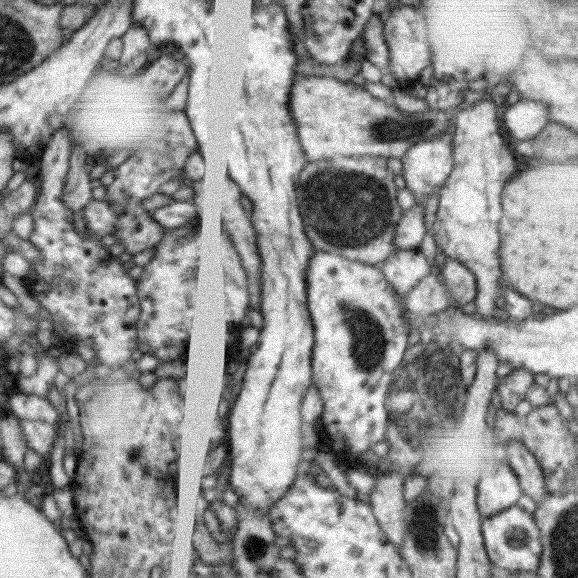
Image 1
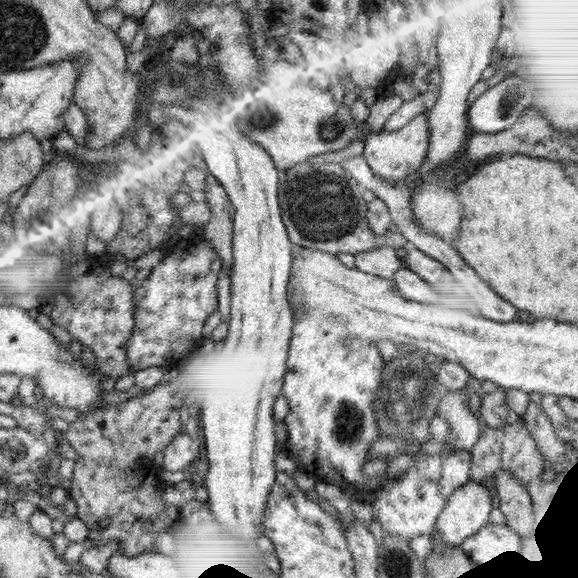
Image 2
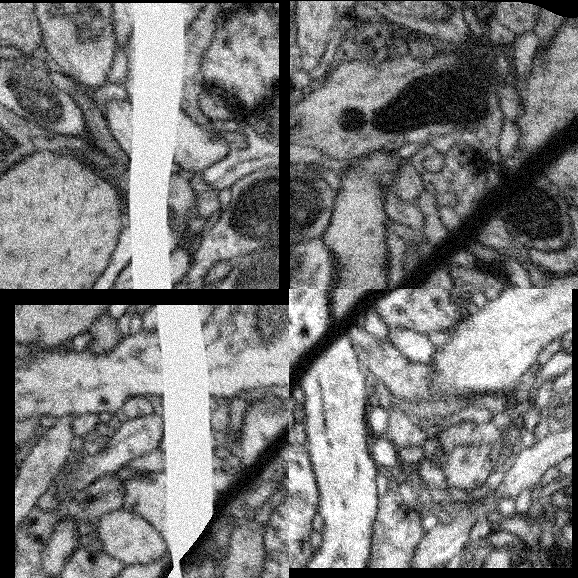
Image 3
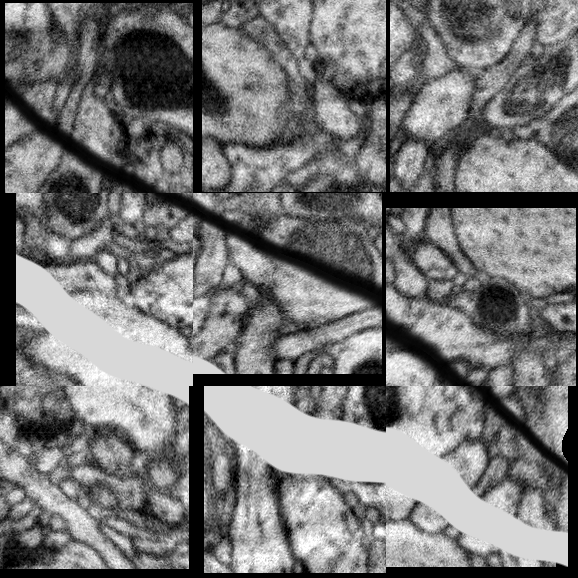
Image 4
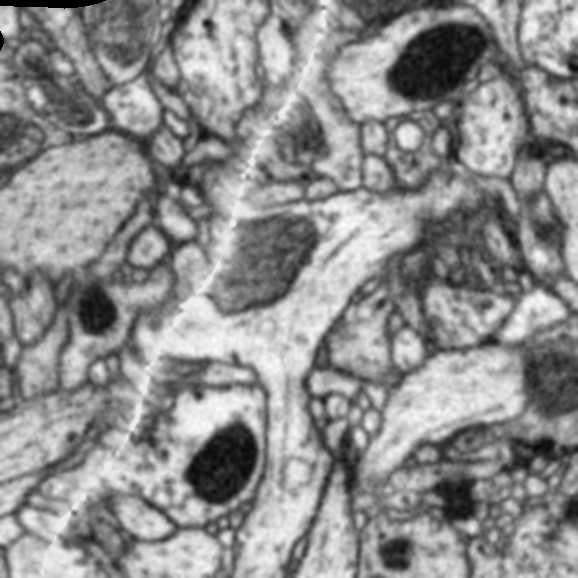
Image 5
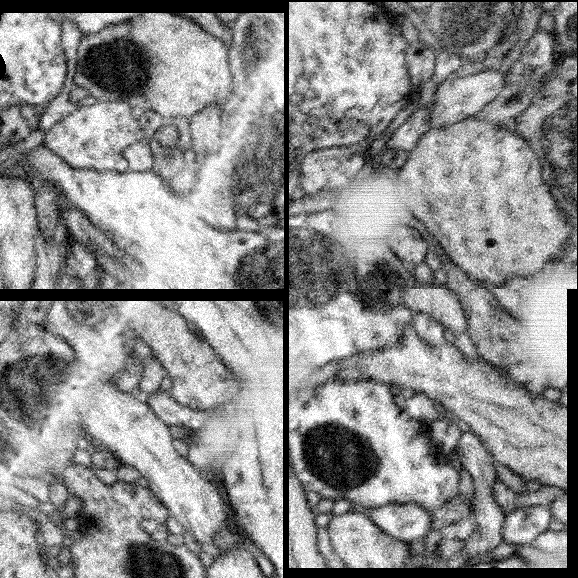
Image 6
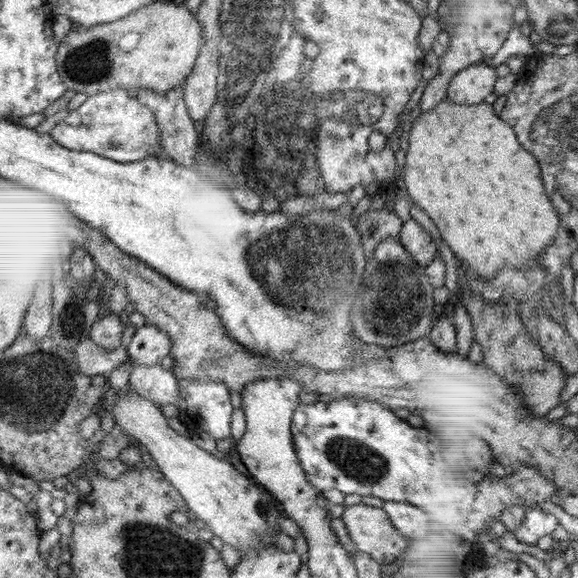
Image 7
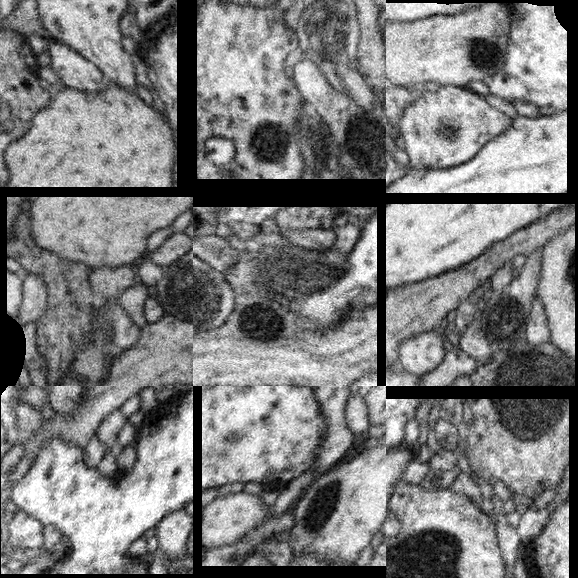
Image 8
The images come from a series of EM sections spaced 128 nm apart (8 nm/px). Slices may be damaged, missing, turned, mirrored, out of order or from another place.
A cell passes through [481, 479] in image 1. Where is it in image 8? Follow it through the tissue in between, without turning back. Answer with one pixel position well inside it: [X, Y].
[174, 530]

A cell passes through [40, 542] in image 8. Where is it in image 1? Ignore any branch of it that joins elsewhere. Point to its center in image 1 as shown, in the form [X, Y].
[510, 541]

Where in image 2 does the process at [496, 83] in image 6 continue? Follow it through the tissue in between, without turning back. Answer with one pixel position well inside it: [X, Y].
[394, 156]

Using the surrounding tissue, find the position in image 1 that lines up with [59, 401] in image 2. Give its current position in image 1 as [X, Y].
[68, 380]

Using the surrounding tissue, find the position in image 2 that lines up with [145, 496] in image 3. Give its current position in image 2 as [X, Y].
[444, 477]

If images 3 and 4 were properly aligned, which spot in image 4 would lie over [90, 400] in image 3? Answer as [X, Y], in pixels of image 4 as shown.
[512, 358]

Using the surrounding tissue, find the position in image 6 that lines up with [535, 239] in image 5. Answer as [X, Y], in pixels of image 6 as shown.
[50, 241]

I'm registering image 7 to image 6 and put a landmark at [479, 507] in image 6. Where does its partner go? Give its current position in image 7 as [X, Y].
[488, 514]

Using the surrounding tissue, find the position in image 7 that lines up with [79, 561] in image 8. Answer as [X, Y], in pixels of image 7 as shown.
[487, 550]

